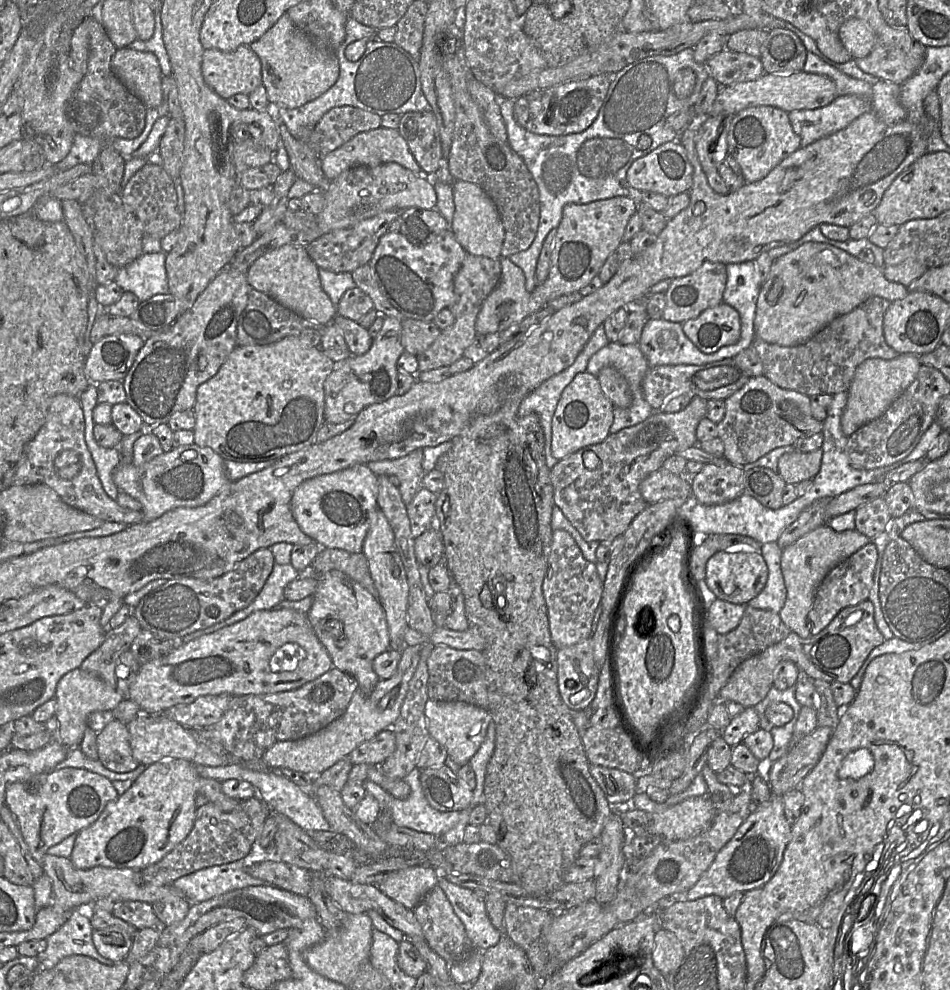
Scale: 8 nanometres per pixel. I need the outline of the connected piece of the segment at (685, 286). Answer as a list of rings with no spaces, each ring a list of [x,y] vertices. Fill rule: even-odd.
[[[719,262],[705,263],[687,276],[672,279],[669,288],[665,292],[666,306],[662,319],[682,324],[698,317],[706,309],[723,302],[726,283],[726,265]]]

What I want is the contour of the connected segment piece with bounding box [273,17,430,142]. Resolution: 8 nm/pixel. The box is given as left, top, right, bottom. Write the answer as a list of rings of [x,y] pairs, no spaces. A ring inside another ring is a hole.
[[[352,17],[346,21],[345,31],[345,39],[336,50],[340,71],[335,84],[315,100],[298,108],[273,106],[275,107],[274,116],[281,119],[289,133],[301,142],[309,139],[316,123],[327,111],[335,107],[353,106],[379,116],[402,115],[407,112],[430,109],[421,89],[418,59],[413,58],[394,42],[379,40],[376,38],[376,29],[363,25]],[[362,39],[370,39],[364,54],[357,61],[348,60],[344,55],[345,48]]]

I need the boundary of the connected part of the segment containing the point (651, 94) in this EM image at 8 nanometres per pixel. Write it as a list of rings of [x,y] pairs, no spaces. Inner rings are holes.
[[[687,48],[671,56],[651,56],[637,60],[611,75],[611,82],[603,105],[594,122],[584,131],[561,136],[539,135],[527,131],[515,120],[513,114],[513,99],[499,99],[507,142],[510,147],[523,159],[526,167],[533,176],[539,191],[540,218],[536,236],[531,245],[521,252],[507,257],[521,268],[525,276],[525,288],[532,292],[536,287],[536,266],[541,248],[548,233],[556,229],[561,221],[563,208],[567,204],[589,204],[597,200],[617,196],[633,196],[633,191],[626,186],[625,171],[629,168],[630,160],[635,156],[633,144],[638,143],[639,149],[653,148],[676,141],[681,133],[665,126],[666,119],[682,108],[693,108],[702,86],[710,76],[706,65],[694,60],[693,48]],[[682,68],[690,68],[696,74],[696,83],[692,93],[685,99],[679,99],[673,92],[673,82],[677,72]]]

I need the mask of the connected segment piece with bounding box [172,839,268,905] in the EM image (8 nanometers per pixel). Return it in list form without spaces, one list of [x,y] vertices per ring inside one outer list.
[[[257,839],[253,844],[252,851],[244,859],[229,864],[204,868],[190,875],[175,880],[172,885],[184,893],[185,899],[189,902],[190,905],[207,901],[211,898],[222,895],[232,890],[250,886],[268,885],[265,884],[262,880],[252,877],[248,872],[248,869],[253,863],[263,862],[265,860],[267,860],[266,849],[261,848],[258,845]]]

